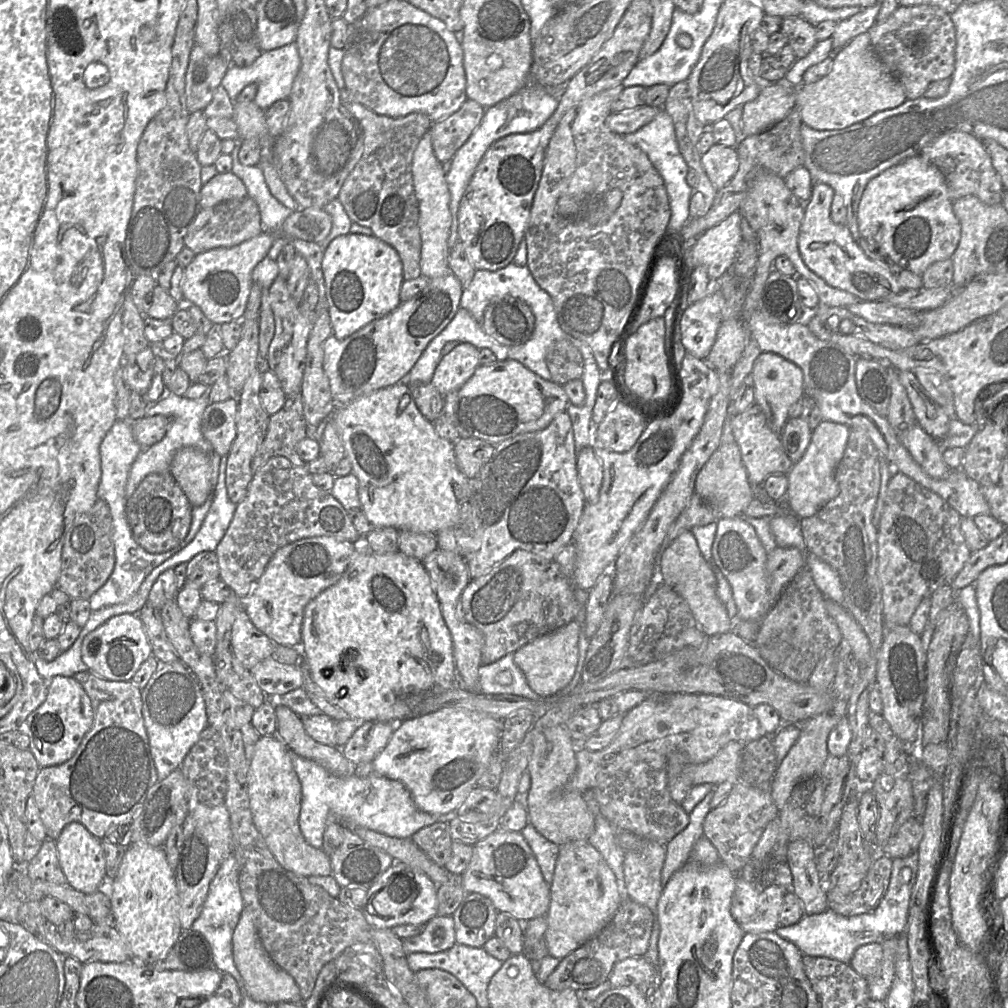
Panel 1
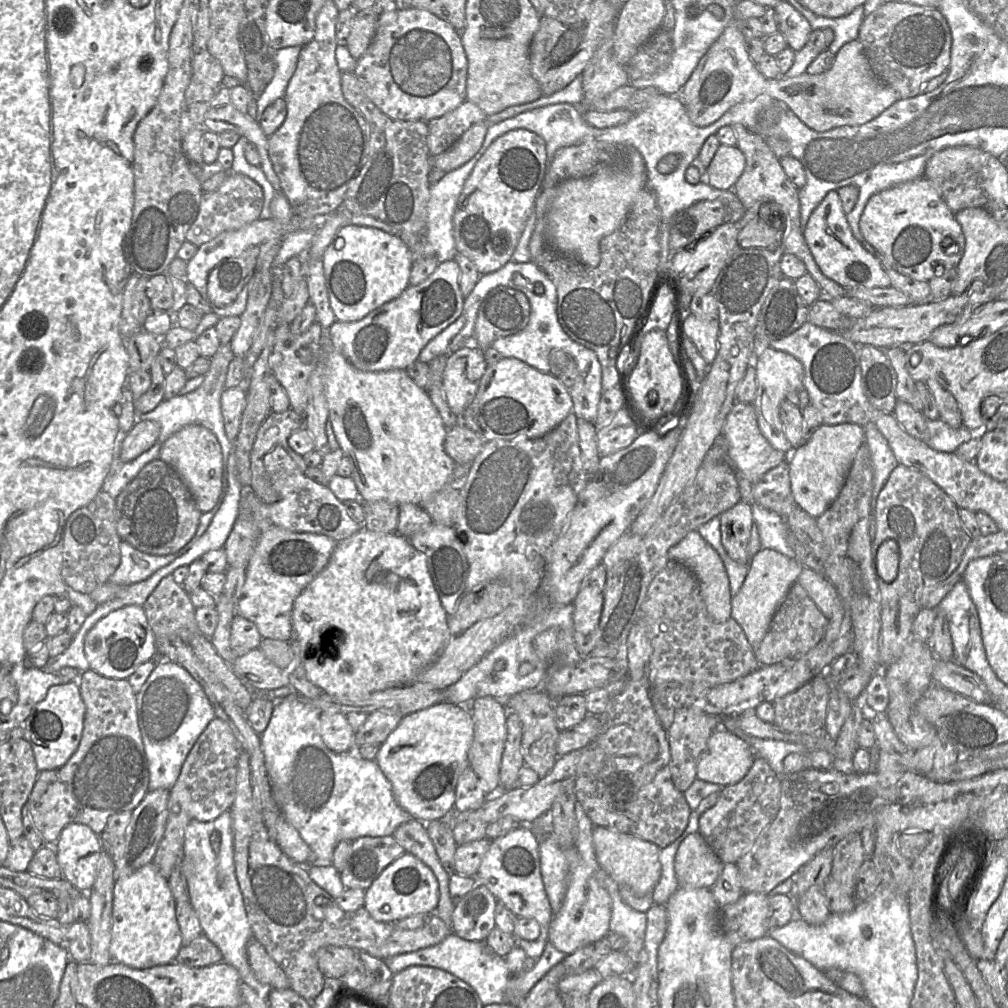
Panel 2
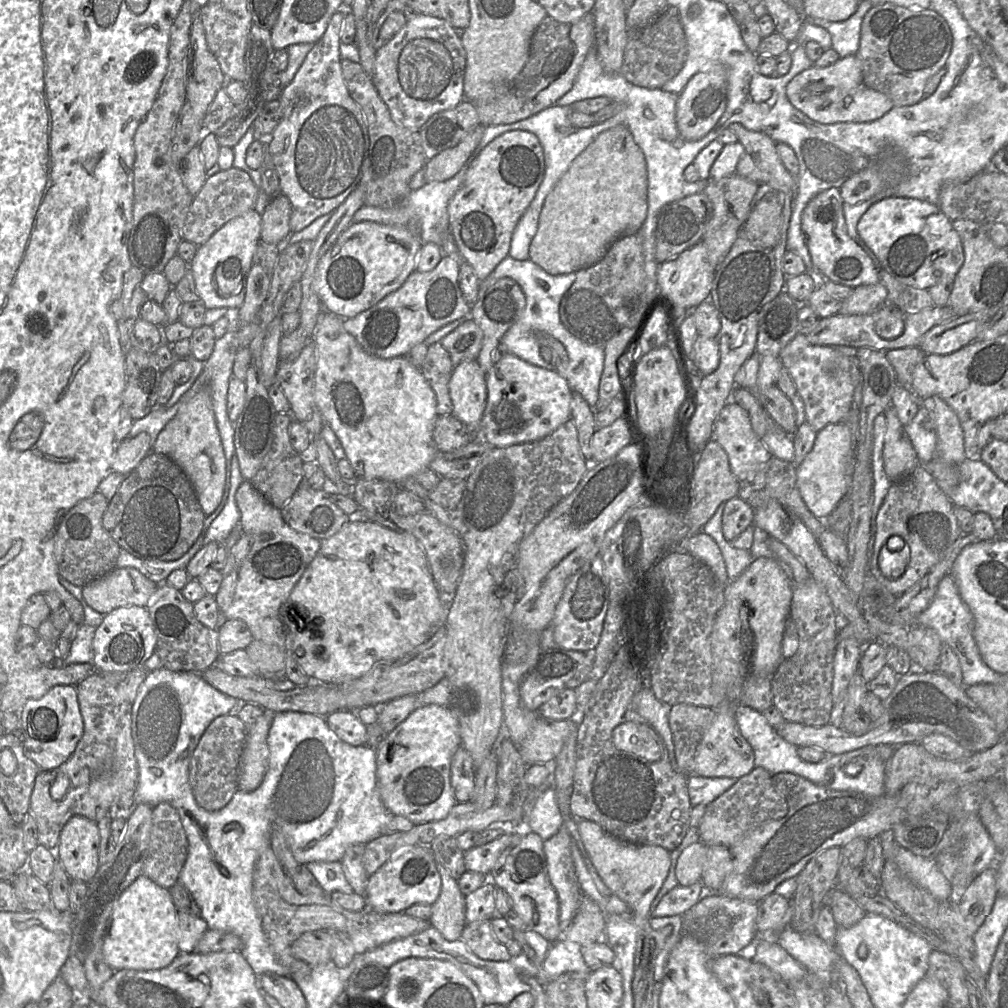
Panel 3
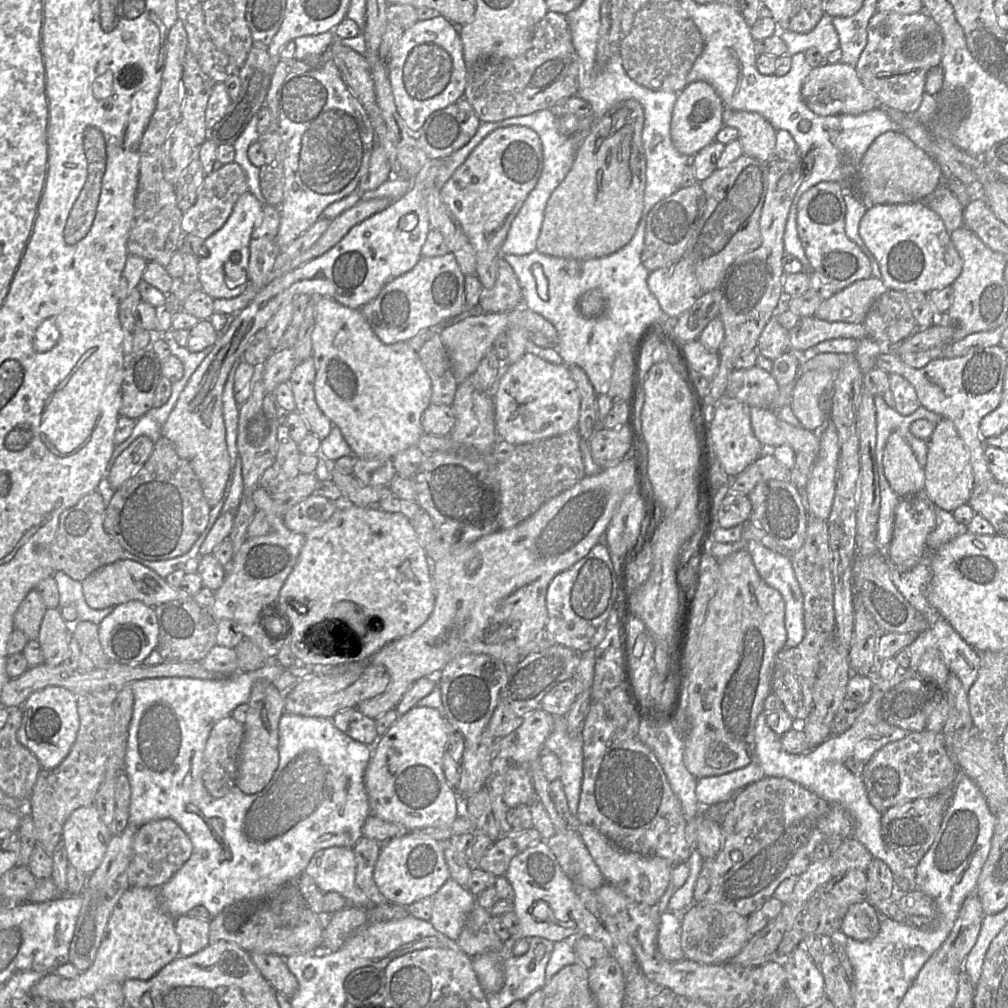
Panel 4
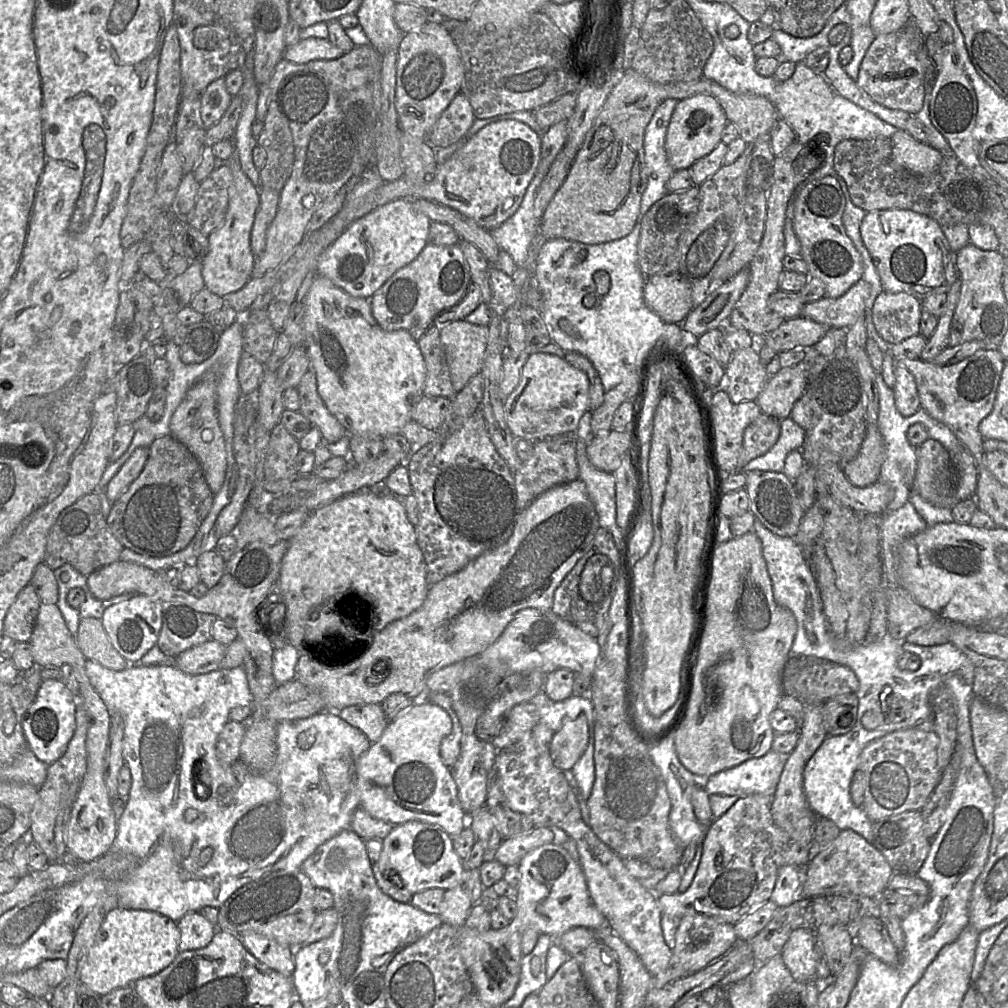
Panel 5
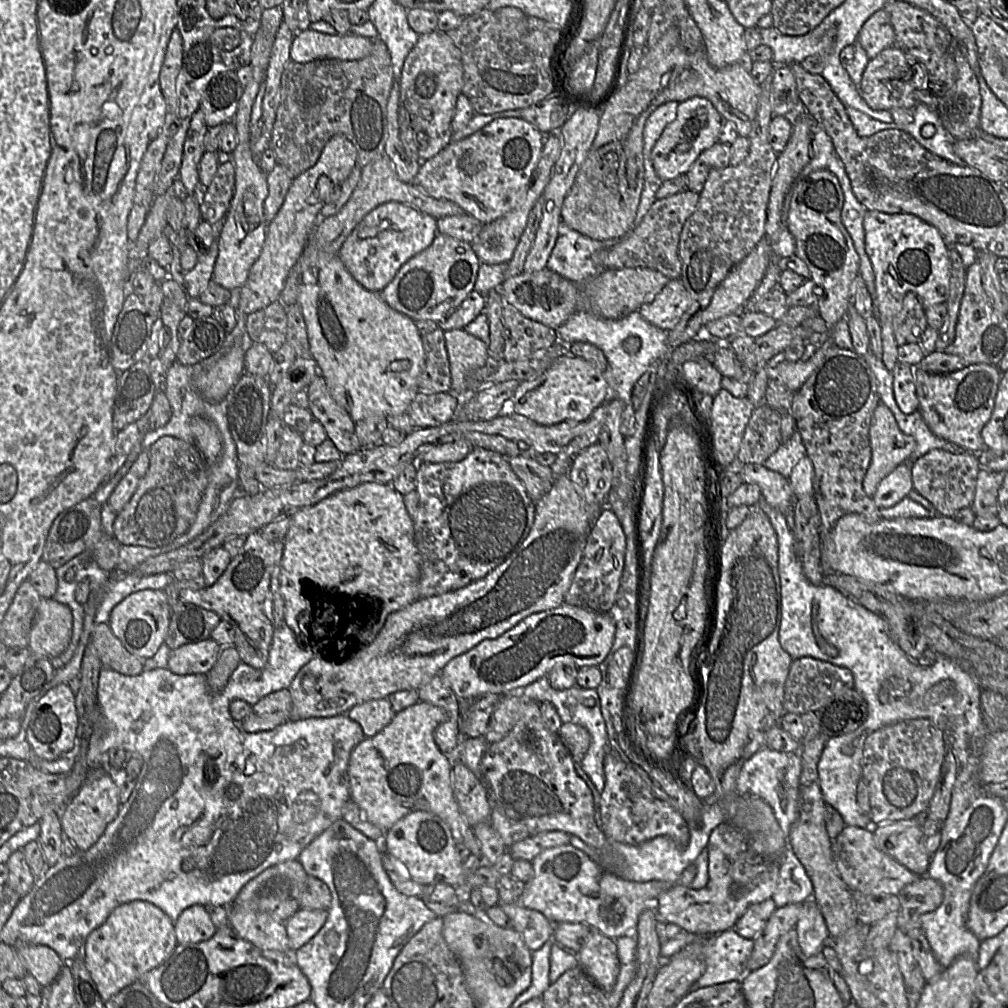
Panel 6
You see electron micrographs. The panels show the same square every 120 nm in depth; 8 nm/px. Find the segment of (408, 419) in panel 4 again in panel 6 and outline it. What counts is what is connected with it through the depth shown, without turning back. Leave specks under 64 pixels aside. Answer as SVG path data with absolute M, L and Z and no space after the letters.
M305 246L299 260L297 303L305 321L309 348L334 400L349 413L353 421L370 415L407 413L417 392L418 377L425 366L425 352L415 321L392 309L379 292L363 288L348 272L335 253Z

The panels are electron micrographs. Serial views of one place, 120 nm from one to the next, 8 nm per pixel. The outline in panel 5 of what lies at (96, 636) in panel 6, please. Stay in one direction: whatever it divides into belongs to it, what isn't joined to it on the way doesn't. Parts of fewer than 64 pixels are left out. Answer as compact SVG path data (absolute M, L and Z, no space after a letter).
M81 619L75 639L81 652L88 660L93 660L114 671L125 670L131 665L111 643L102 620Z

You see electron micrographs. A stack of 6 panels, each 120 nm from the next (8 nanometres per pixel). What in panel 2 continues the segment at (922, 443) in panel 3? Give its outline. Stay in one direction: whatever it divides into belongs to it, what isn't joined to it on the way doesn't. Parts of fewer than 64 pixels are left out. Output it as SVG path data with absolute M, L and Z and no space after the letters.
M926 419L929 439L926 444L933 450L943 453L955 453L960 445L968 442L978 433L969 431L965 427L953 428L939 420Z

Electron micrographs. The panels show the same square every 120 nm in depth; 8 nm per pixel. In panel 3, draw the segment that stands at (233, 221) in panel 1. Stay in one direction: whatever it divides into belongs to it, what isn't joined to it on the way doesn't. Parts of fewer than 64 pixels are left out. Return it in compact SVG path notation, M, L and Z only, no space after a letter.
M231 167L207 177L200 191L194 196L182 228L183 240L197 246L210 237L231 219L254 209L258 199L258 188L252 178L242 169Z

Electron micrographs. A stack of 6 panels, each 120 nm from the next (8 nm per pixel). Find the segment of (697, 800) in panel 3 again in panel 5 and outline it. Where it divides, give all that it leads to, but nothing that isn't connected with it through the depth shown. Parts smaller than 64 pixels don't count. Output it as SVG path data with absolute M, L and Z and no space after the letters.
M770 750L759 758L710 776L703 788L709 796L736 796L738 799L752 794L774 796L786 757Z

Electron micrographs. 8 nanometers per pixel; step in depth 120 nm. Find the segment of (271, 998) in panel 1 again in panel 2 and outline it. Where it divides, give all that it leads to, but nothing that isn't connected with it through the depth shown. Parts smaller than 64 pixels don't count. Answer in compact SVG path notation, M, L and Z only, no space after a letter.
M252 937L249 940L246 952L249 965L258 981L270 985L272 989L290 988L285 972L257 939Z

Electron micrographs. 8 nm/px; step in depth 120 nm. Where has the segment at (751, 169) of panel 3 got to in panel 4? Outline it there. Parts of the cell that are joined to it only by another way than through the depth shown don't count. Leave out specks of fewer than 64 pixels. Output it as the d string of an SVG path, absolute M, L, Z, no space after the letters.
M724 107L723 124L738 130L743 154L764 162L775 158L776 129L760 114Z

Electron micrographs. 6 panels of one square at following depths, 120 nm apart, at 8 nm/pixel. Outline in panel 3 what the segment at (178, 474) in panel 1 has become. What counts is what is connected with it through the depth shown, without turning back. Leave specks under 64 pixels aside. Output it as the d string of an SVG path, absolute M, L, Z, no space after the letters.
M199 391L167 423L153 451L171 458L185 473L206 516L219 506L226 483L226 458L208 391Z

